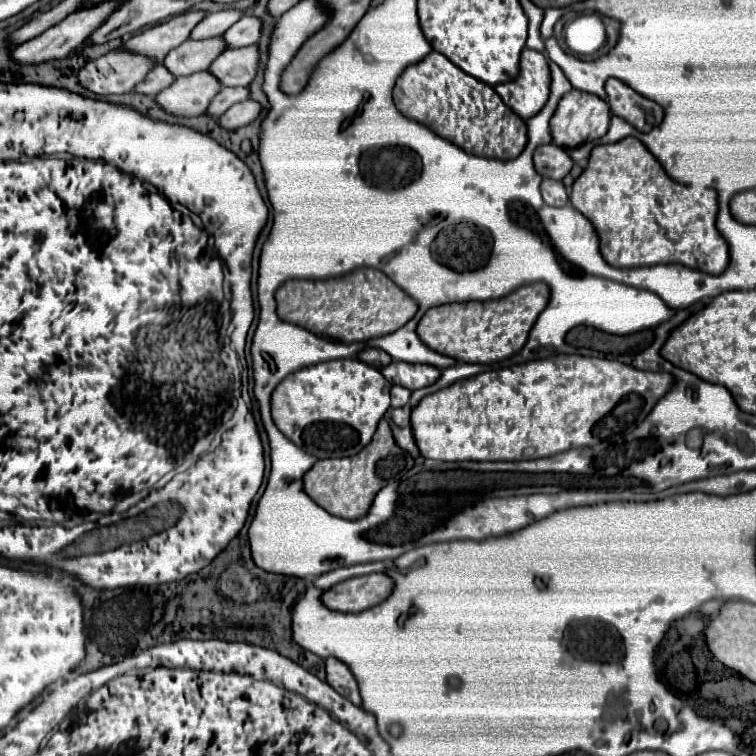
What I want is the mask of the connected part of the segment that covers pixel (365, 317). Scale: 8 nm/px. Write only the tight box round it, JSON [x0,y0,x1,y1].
[276,268,418,342]

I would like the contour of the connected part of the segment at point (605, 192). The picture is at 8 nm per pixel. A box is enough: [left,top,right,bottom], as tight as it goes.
[570,136,730,274]

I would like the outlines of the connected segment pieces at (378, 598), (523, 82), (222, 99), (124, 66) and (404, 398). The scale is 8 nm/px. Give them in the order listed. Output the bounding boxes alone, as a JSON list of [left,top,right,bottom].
[[322,574,394,612],[494,48,550,120],[208,86,250,116],[80,48,154,96],[392,386,410,408]]

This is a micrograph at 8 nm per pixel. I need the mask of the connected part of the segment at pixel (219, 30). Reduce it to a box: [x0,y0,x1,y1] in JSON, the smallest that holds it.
[190,8,244,40]

